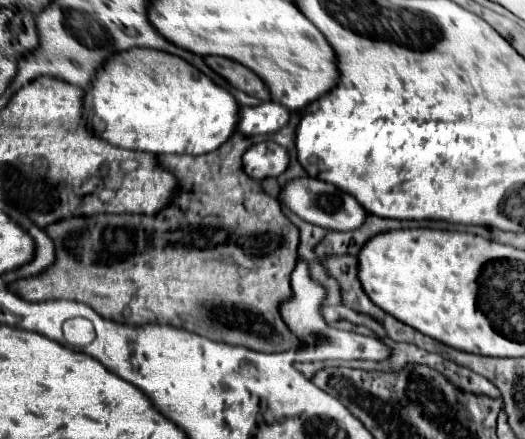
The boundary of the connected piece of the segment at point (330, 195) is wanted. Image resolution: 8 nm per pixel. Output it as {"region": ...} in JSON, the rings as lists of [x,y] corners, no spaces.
{"region":[[[301,177],[285,183],[279,193],[279,203],[287,205],[303,221],[325,227],[325,229],[335,229],[335,231],[353,231],[363,225],[367,215],[365,209],[357,205],[355,197],[351,197],[349,193],[343,193],[343,201],[341,201],[341,191],[335,185],[325,183],[321,179],[313,179],[313,177]]]}

